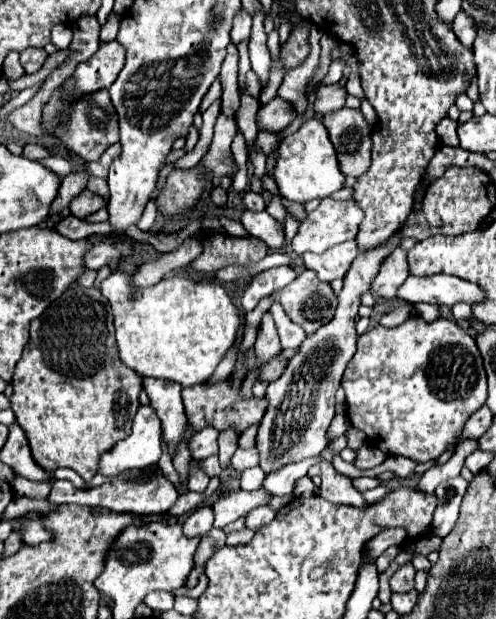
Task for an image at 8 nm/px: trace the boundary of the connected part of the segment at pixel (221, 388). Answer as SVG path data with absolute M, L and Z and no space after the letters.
M222 380L216 384L198 384L182 390L182 400L188 416L188 424L194 428L194 432L200 432L206 426L214 426L218 432L234 428L236 434L242 434L248 426L260 424L262 416L266 414L266 396L264 398L246 398L240 390L230 386L230 380Z

